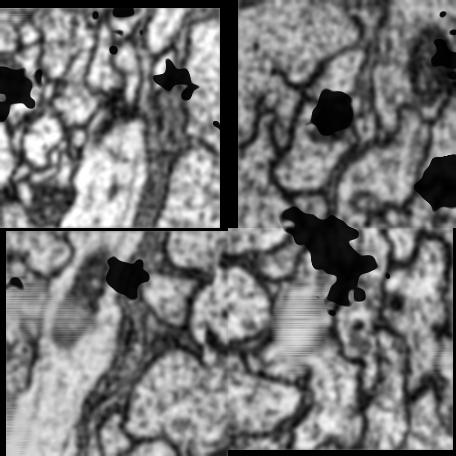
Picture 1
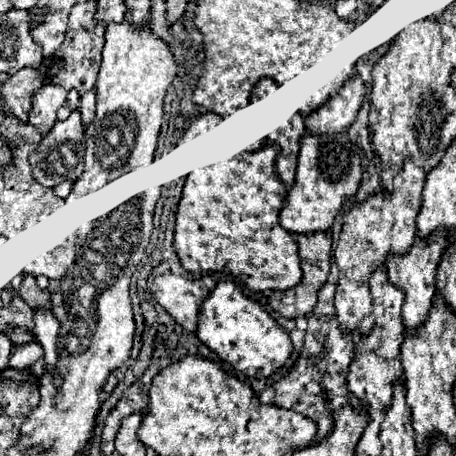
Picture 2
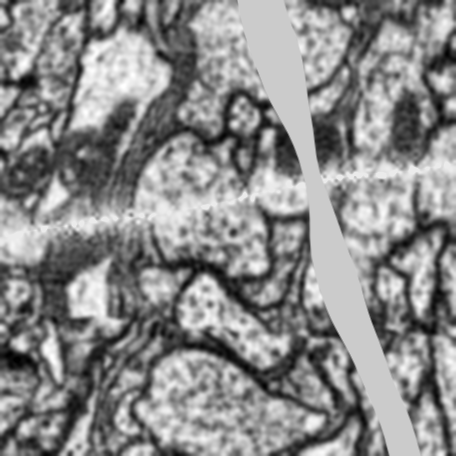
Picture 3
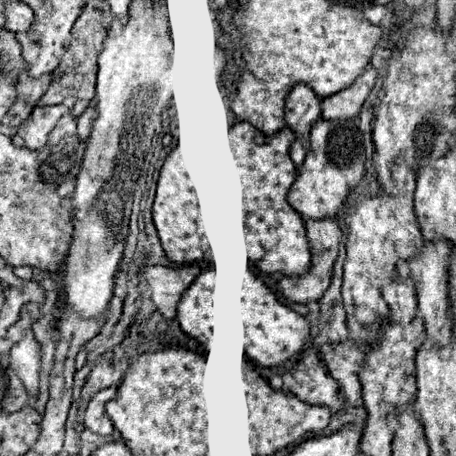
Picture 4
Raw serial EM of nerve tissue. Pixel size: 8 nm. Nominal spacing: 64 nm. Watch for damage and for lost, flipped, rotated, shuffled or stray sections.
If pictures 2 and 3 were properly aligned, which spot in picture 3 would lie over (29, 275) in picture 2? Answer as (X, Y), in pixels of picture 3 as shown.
(0, 263)

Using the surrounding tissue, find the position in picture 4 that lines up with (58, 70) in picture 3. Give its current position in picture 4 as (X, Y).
(80, 68)

